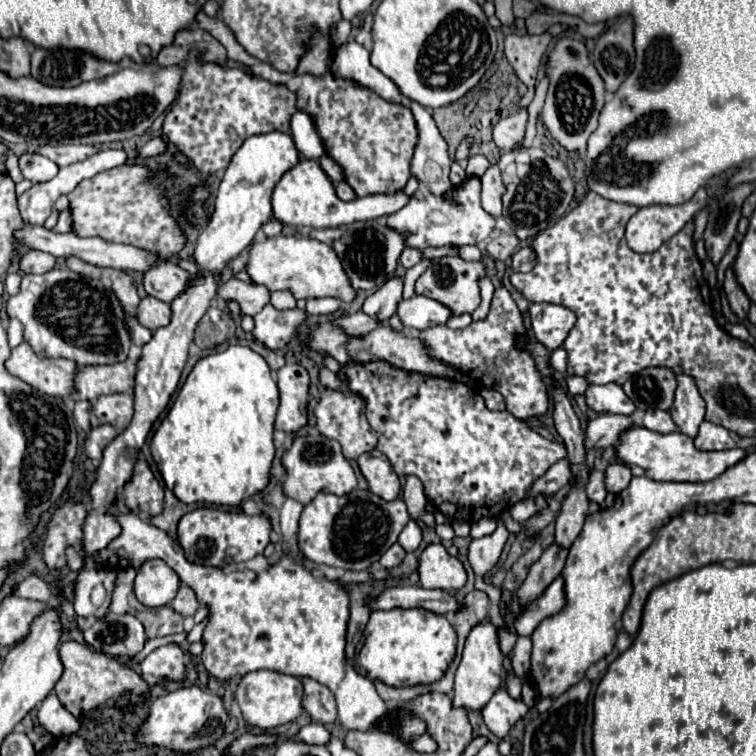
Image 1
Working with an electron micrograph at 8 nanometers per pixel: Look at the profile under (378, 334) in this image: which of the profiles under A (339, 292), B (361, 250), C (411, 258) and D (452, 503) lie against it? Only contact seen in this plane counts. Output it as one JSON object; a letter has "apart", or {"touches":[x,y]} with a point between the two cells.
{"A":"apart","B":"apart","C":"apart","D":{"touches":[402,368]}}

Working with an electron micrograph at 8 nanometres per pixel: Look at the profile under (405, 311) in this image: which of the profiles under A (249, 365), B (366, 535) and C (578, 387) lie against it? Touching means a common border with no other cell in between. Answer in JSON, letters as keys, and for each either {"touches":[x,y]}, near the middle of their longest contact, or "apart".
{"A":"apart","B":"apart","C":"apart"}

